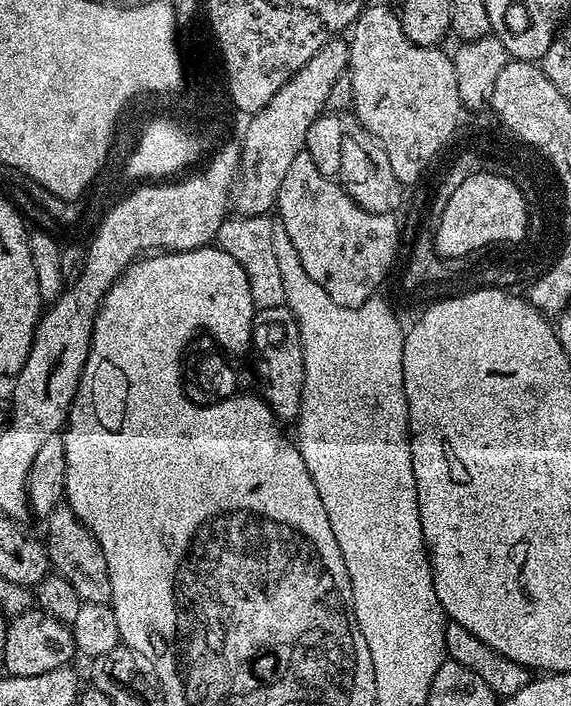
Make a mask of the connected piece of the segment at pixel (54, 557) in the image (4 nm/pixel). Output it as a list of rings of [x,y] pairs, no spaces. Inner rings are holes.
[[[61,502],[55,510],[46,517],[48,536],[46,547],[48,549],[48,563],[74,588],[80,601],[83,603],[112,603],[112,583],[110,570],[106,566],[106,554],[102,554],[100,544],[94,534],[84,523],[77,520],[74,510],[67,503]]]

